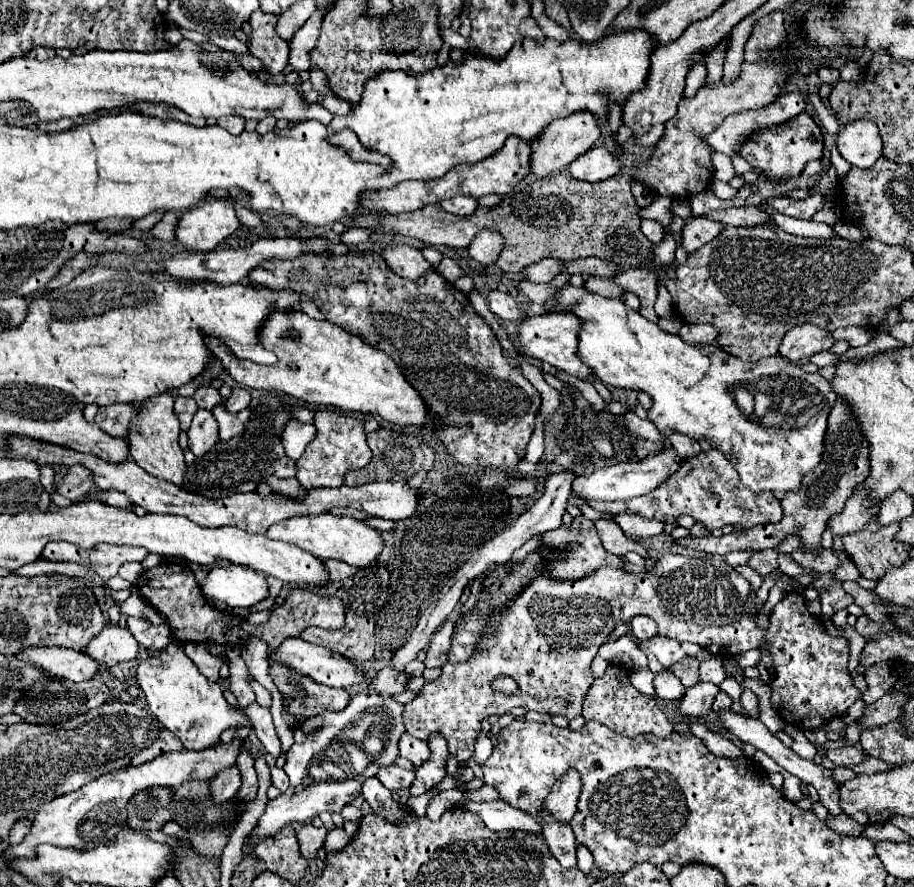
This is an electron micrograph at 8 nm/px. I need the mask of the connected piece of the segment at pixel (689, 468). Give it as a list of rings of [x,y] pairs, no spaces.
[[[715,447],[709,451],[701,451],[697,457],[685,459],[681,469],[663,483],[663,487],[657,487],[655,491],[635,497],[629,501],[585,501],[593,509],[601,513],[621,513],[621,511],[631,511],[639,513],[649,519],[675,519],[679,515],[691,515],[697,523],[703,523],[709,531],[721,529],[725,525],[743,525],[745,529],[755,527],[755,525],[765,525],[765,523],[777,523],[783,517],[781,503],[775,499],[771,491],[763,493],[753,493],[747,489],[741,481],[729,459]]]

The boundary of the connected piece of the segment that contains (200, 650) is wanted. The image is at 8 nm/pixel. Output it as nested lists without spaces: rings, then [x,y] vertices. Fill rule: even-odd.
[[[189,643],[189,645],[185,645],[183,649],[185,649],[185,653],[189,653],[189,655],[193,657],[193,661],[197,663],[197,669],[203,671],[203,675],[205,675],[207,679],[211,679],[211,681],[215,681],[215,683],[221,679],[221,677],[219,677],[219,669],[221,669],[223,663],[221,663],[219,657],[207,653],[203,645],[195,645],[195,643]]]

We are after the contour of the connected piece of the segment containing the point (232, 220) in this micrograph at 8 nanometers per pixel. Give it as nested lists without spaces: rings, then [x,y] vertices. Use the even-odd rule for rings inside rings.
[[[209,199],[187,211],[177,227],[177,241],[187,251],[213,251],[223,239],[241,227],[233,203],[227,199]]]

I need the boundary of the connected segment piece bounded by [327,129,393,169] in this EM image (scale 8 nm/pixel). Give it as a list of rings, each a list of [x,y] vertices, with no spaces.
[[[341,129],[333,135],[327,137],[327,141],[335,147],[341,147],[347,151],[347,155],[355,161],[365,161],[365,163],[375,163],[375,165],[381,165],[383,169],[391,169],[393,167],[393,161],[377,151],[369,151],[361,145],[361,141],[357,139],[357,135],[351,131],[351,129]]]

